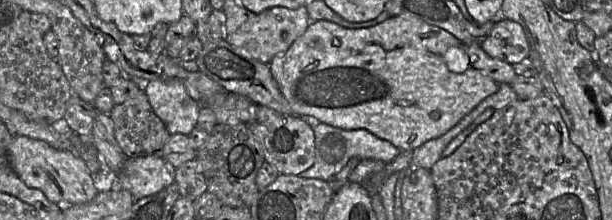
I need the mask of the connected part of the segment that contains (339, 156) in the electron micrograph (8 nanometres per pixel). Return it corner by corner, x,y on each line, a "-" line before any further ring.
305,118
314,131
315,136
315,162
307,170
299,174
303,178
329,181
339,173
350,158
380,160
385,163
393,161
401,152
389,141
380,139
366,129
344,130
319,122
314,118

